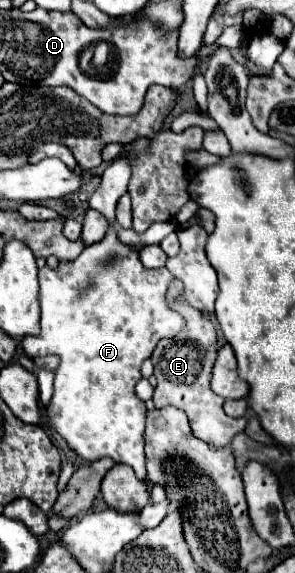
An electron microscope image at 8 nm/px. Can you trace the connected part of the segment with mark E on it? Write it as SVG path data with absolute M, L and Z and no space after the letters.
M171 302L171 306L187 320L187 326L181 334L177 334L171 340L161 340L157 348L153 350L153 364L155 364L155 376L157 386L153 392L155 406L177 406L185 410L191 422L191 430L197 438L215 444L225 446L233 440L237 432L241 432L247 424L247 418L231 418L223 410L223 398L217 396L209 382L211 382L211 368L217 358L217 336L215 328L199 310L189 306L187 302Z

